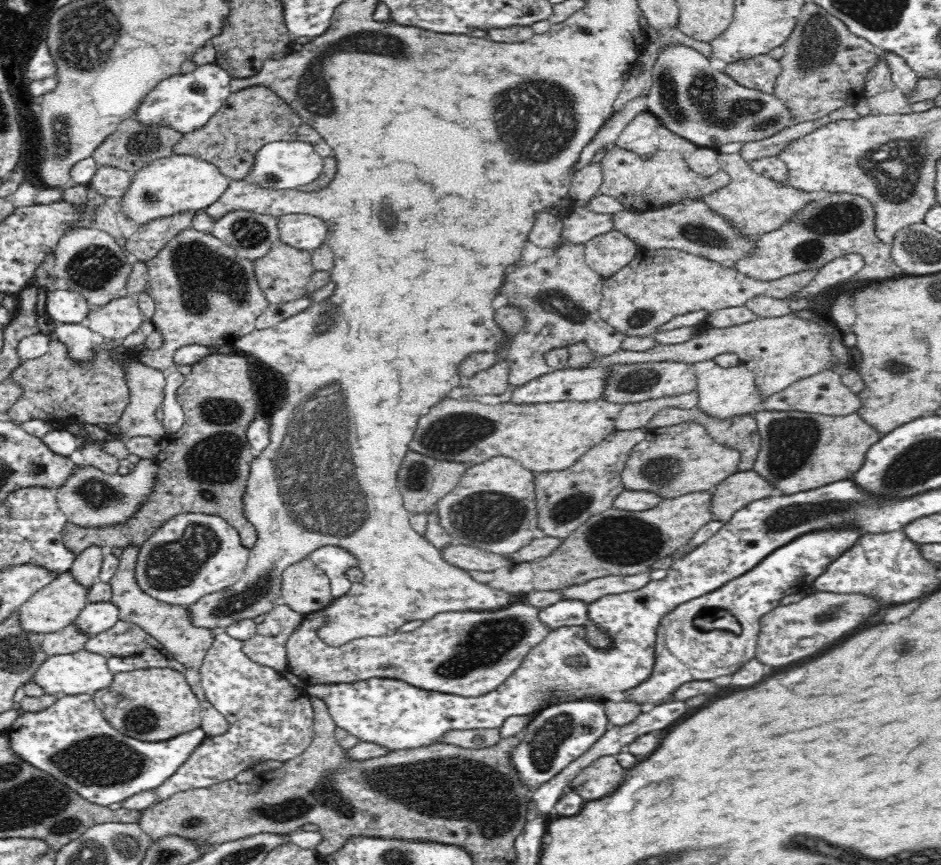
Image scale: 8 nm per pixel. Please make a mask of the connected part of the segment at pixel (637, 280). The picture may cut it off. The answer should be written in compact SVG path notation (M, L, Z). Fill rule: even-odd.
M638 246L635 258L612 277L603 279L599 306L600 316L613 328L626 335L652 336L656 328L672 318L705 310L709 313L730 307L744 306L754 296L786 298L802 290L817 272L800 272L778 280L756 280L738 270L731 270L706 258L670 248L658 250Z

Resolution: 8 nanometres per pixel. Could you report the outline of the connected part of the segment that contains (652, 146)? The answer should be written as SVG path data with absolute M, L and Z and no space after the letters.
M650 110L640 111L624 127L615 144L646 158L660 146L660 126L662 124L657 115Z

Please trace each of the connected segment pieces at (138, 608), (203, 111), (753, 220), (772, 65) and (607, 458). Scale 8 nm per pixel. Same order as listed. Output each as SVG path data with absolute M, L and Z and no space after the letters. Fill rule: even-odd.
M128 545L119 559L119 566L112 577L110 586L112 587L111 602L118 607L119 619L124 622L132 623L144 629L144 632L154 637L168 652L173 654L176 662L184 664L187 668L185 671L186 681L192 687L192 691L200 700L202 706L201 727L206 731L210 737L220 736L231 727L226 721L226 718L214 709L214 706L208 702L205 696L205 691L202 689L201 675L199 668L202 666L204 657L212 644L211 629L200 628L190 623L190 617L186 613L186 606L168 604L148 596L138 584L136 578L136 563L139 550L136 545Z
M215 62L199 66L191 73L172 75L156 85L152 92L140 103L135 117L144 124L169 126L178 132L192 132L202 128L215 112L218 112L224 100L230 96L231 76Z
M719 153L719 164L724 172L731 177L728 186L714 190L704 197L703 202L722 217L726 217L734 227L746 235L746 237L758 237L765 233L780 230L792 221L794 216L798 216L806 206L816 202L823 194L818 192L804 192L800 188L790 186L786 182L776 182L760 173L754 172L752 167L742 158L739 153L722 154Z
M758 55L727 64L724 72L746 88L772 93L782 69L779 60L774 60L768 55Z
M649 429L616 430L595 444L570 468L535 475L538 524L545 536L568 538L592 516L613 508L616 497L626 489L622 472L633 448L649 437Z

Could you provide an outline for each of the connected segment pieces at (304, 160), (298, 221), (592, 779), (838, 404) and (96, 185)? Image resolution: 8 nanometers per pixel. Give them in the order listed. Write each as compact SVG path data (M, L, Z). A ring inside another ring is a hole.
M274 141L264 144L254 154L254 164L243 180L264 189L288 190L307 189L323 171L323 158L316 153L314 143L295 141Z
M286 214L280 221L280 242L300 250L314 252L328 238L324 220L310 214Z
M604 755L582 768L570 781L572 793L584 800L598 800L616 790L626 776L626 769L618 762L615 755Z
M828 369L808 378L801 378L794 384L788 385L788 388L773 394L763 402L762 410L793 410L837 417L856 413L862 406L864 406L863 400L841 381L836 371Z
M101 166L93 174L88 186L94 188L97 194L104 197L124 197L128 187L131 185L132 173L114 168L111 166Z

